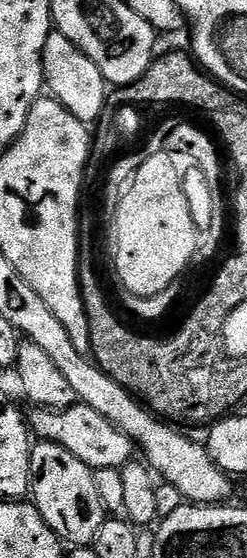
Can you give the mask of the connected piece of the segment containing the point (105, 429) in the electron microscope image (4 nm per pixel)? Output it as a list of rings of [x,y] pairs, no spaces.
[[[79,403],[70,406],[69,409],[53,411],[50,409],[33,408],[30,413],[30,429],[36,433],[41,442],[61,445],[66,451],[70,451],[82,463],[86,463],[93,471],[97,469],[123,469],[134,457],[134,446],[119,429],[115,429],[111,423],[94,407]]]

